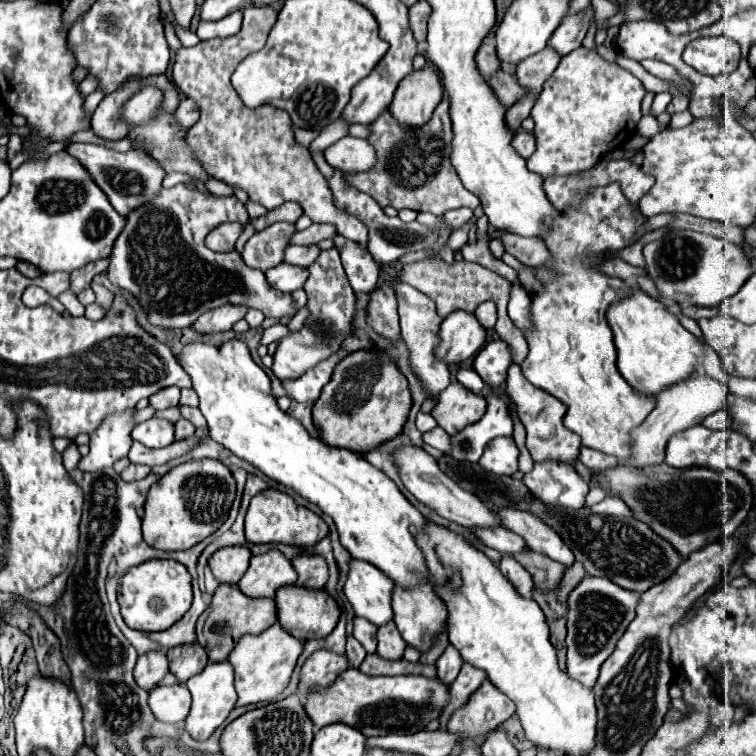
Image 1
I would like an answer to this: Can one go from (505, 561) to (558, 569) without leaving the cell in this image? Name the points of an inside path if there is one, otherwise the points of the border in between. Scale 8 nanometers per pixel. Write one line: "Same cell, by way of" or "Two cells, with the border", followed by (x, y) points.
Two cells, with the border (514, 557), (524, 567), (524, 570), (527, 570), (530, 573), (530, 576), (533, 580), (534, 592)

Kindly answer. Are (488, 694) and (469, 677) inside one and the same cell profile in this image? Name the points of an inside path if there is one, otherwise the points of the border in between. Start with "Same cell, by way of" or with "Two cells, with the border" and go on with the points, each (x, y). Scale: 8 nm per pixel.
Two cells, with the border (446, 729), (451, 715), (457, 709), (465, 706), (471, 695), (477, 689), (480, 689), (482, 682), (487, 679)

